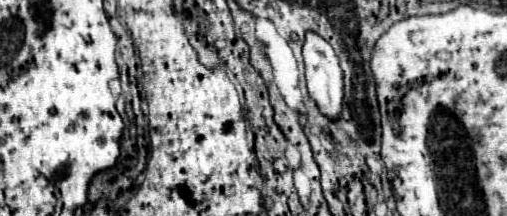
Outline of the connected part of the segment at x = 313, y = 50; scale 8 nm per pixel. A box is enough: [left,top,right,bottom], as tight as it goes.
[304,33,344,121]

